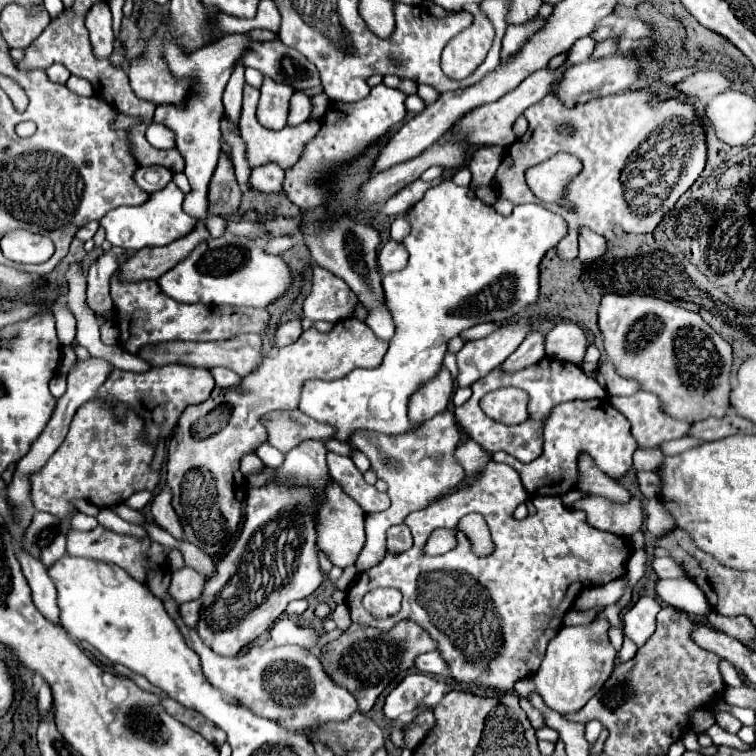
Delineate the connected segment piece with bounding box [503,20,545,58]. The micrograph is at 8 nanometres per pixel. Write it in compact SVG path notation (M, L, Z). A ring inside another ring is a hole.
M537 20L537 22L527 22L521 26L509 26L503 38L503 58L511 56L511 52L517 52L523 46L523 40L527 40L527 36L531 36L535 30L539 30L545 24L545 20Z

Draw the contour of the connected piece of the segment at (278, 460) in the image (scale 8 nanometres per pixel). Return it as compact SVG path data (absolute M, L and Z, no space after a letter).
M261 444L257 456L259 456L259 458L263 460L263 464L269 466L269 468L277 468L279 464L283 464L283 454L281 454L279 450L271 448L269 444Z

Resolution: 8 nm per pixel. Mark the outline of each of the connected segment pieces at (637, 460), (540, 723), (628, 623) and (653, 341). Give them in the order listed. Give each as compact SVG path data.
M637 448L633 454L635 470L651 470L659 466L659 460L663 460L663 454L659 448Z
M521 698L521 708L525 710L525 714L527 714L527 718L531 720L531 724L533 724L533 728L535 728L535 730L539 730L539 728L543 728L543 726L545 726L543 714L541 714L537 708L533 708L533 706L531 706L531 702L529 702L527 698Z
M641 596L623 616L625 622L625 634L637 644L643 646L647 638L655 632L655 618L659 614L661 606L657 600L649 596Z
M607 294L599 306L599 328L615 372L637 380L641 390L659 396L667 416L695 424L709 416L721 418L727 412L731 346L699 314L653 296Z

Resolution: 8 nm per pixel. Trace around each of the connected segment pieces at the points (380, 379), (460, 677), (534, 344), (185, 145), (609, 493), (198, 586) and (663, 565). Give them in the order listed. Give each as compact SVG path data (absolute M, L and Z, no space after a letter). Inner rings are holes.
M451 180L429 188L405 218L411 226L409 236L403 240L403 246L409 252L409 262L403 270L383 276L385 306L391 310L397 326L383 364L373 370L355 370L343 380L309 380L301 392L299 410L333 426L333 438L339 442L349 442L351 434L357 430L375 430L395 436L419 426L407 418L407 400L419 384L431 380L431 376L439 372L443 354L447 352L447 342L463 330L483 322L503 324L517 316L523 308L535 304L539 298L539 264L547 250L555 248L567 234L563 218L539 204L521 204L515 206L509 216L501 216L493 206L471 196L469 188L461 188Z
M489 460L473 484L459 486L447 496L441 496L439 500L431 502L427 508L411 512L405 518L405 524L413 534L413 548L409 548L405 554L385 556L375 568L361 572L355 578L353 586L347 590L347 606L351 608L351 620L363 626L377 628L379 632L389 632L401 620L413 620L435 640L437 652L447 662L447 672L453 680L493 686L503 692L515 692L517 680L533 676L539 670L539 664L543 660L541 654L545 654L549 640L563 626L563 618L579 590L621 578L625 574L625 566L631 554L629 544L623 536L591 528L585 520L585 512L563 506L558 496L535 496L537 514L517 522L513 518L513 510L527 498L529 496L523 490L519 472L507 464ZM469 512L477 512L487 520L495 542L493 556L479 558L469 552L467 536L457 530L457 522ZM441 526L449 526L451 530L455 530L457 546L441 556L427 556L423 552L423 546L431 532ZM373 588L399 588L399 592L403 594L401 612L384 620L373 618L361 604L363 596Z
M529 332L527 338L521 342L521 346L499 366L503 372L519 372L535 362L545 358L543 348L543 334L541 332Z
M236 33L223 36L215 44L209 44L193 54L183 54L173 44L167 44L165 56L171 66L171 72L177 78L191 78L191 80L195 80L195 84L193 84L193 94L189 96L185 106L177 108L173 104L158 105L153 120L173 128L173 132L177 136L177 148L187 162L185 174L189 178L191 192L185 196L183 210L195 219L205 220L210 235L217 238L224 234L227 220L207 212L207 186L213 176L215 164L219 160L219 152L221 152L221 128L219 128L219 122L223 116L221 94L223 94L223 88L225 88L231 72L235 70L236 61L241 59L243 66L257 68L265 76L277 80L279 84L287 84L293 90L311 90L315 86L321 86L321 78L319 78L315 64L311 64L301 52L281 44L281 40L277 40L277 38L260 42L251 40L244 34Z
M581 456L578 460L578 480L576 489L594 496L605 496L615 502L627 502L631 496L623 490L615 480L599 472L595 462L589 456Z
M183 566L183 568L175 570L171 578L173 580L171 580L169 592L171 592L171 596L175 598L177 604L183 604L183 602L201 598L203 586L205 586L205 580L207 580L203 574L195 572L189 566Z
M671 557L655 558L652 567L660 579L685 577L685 571Z

